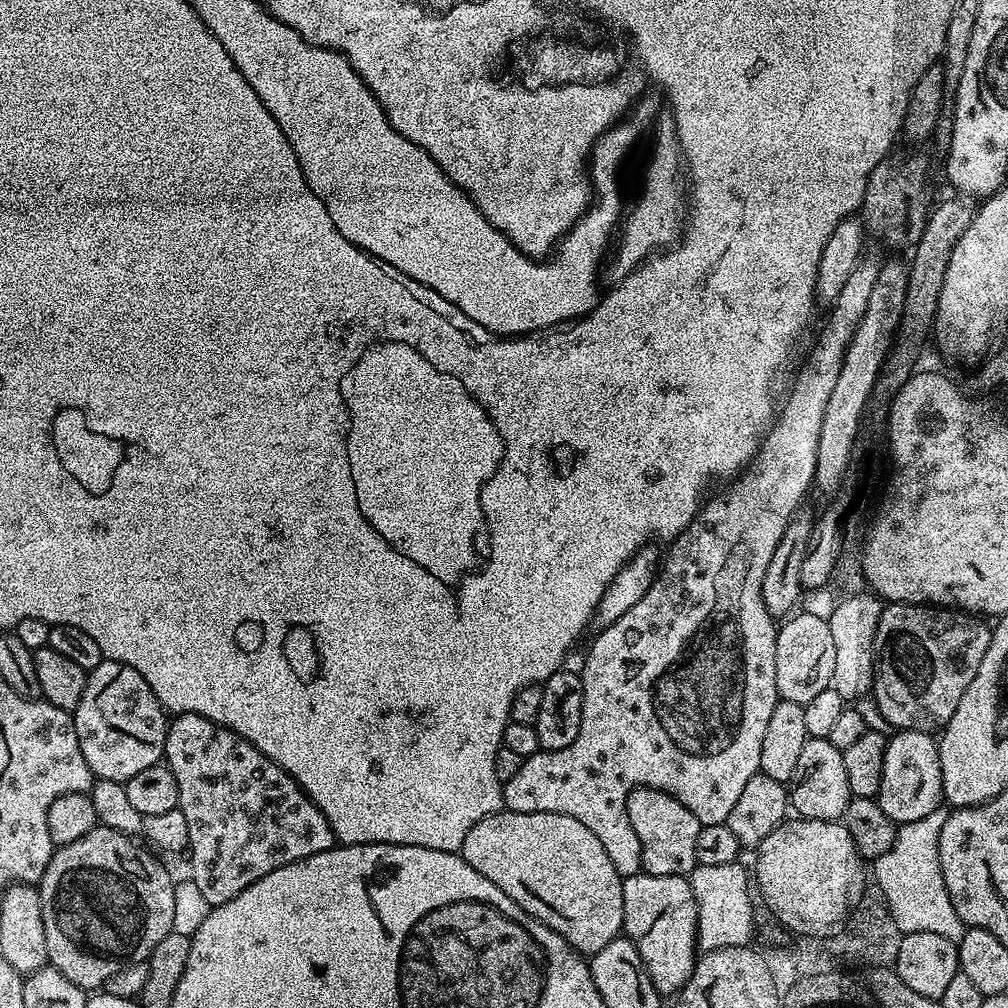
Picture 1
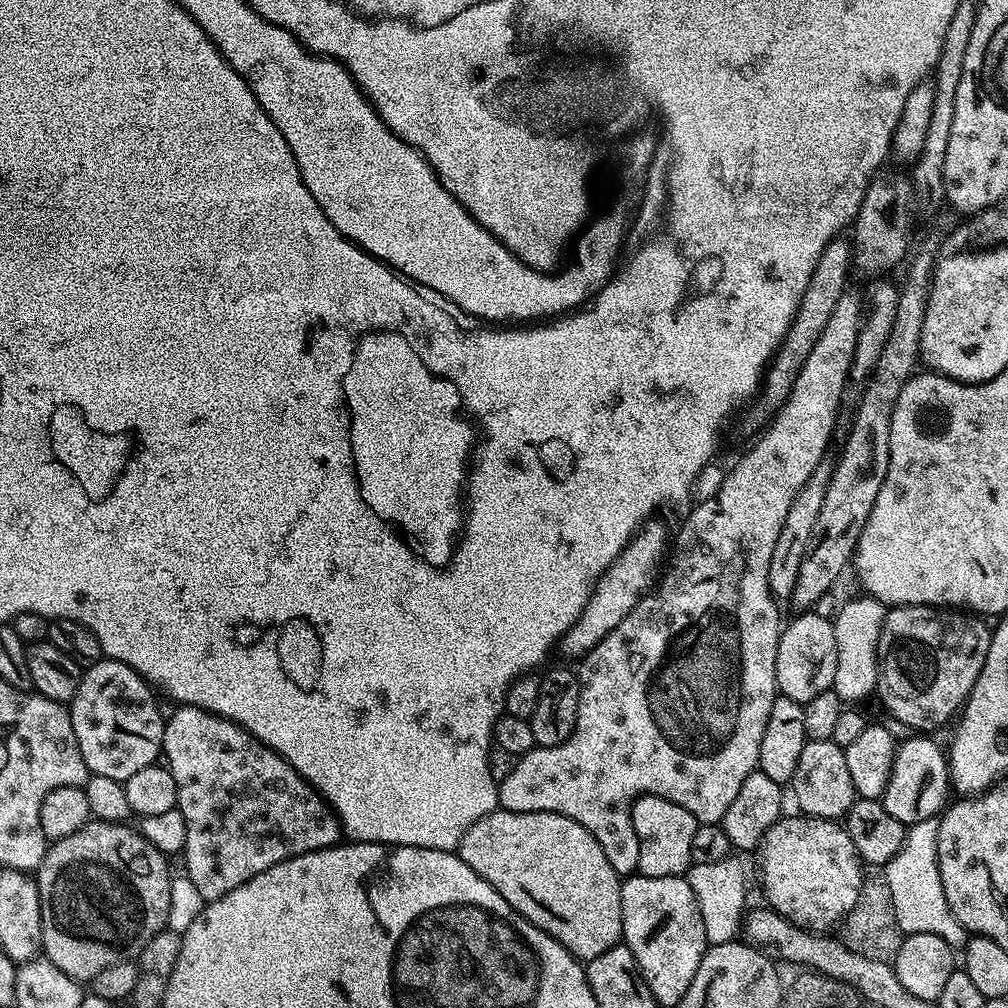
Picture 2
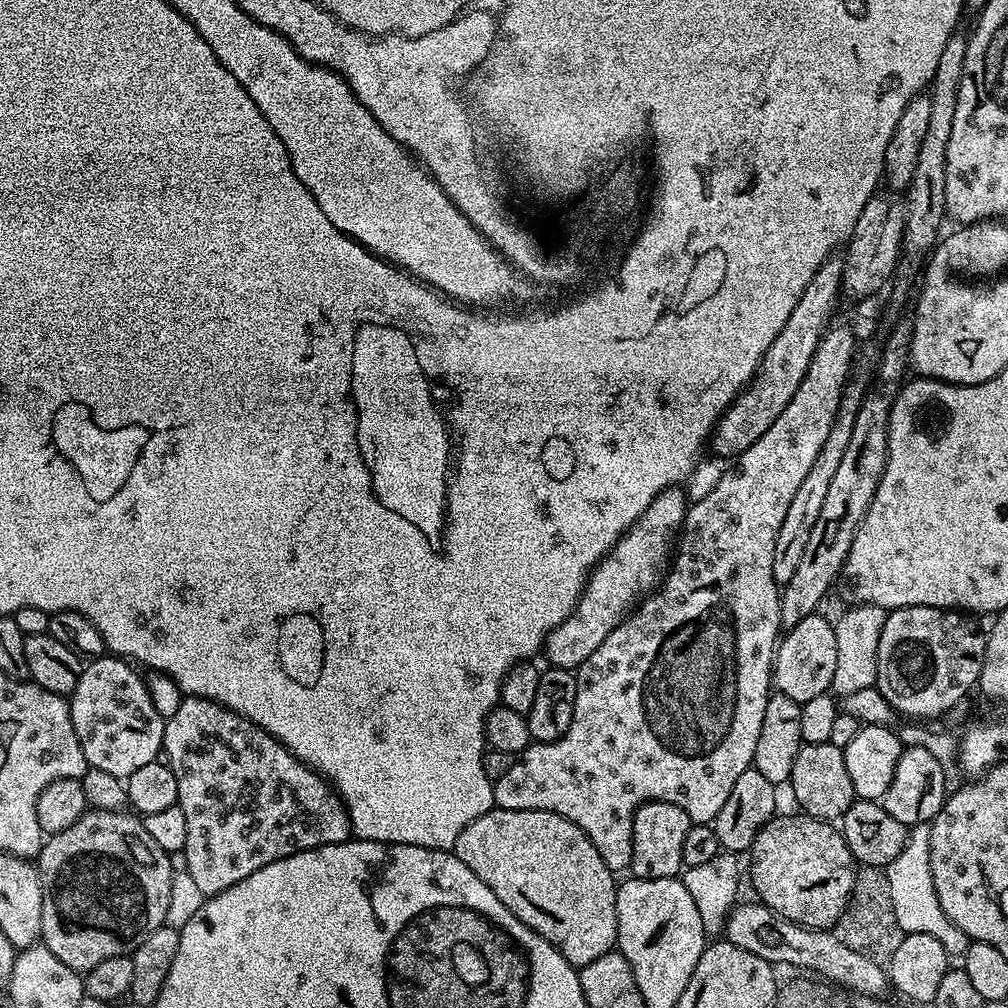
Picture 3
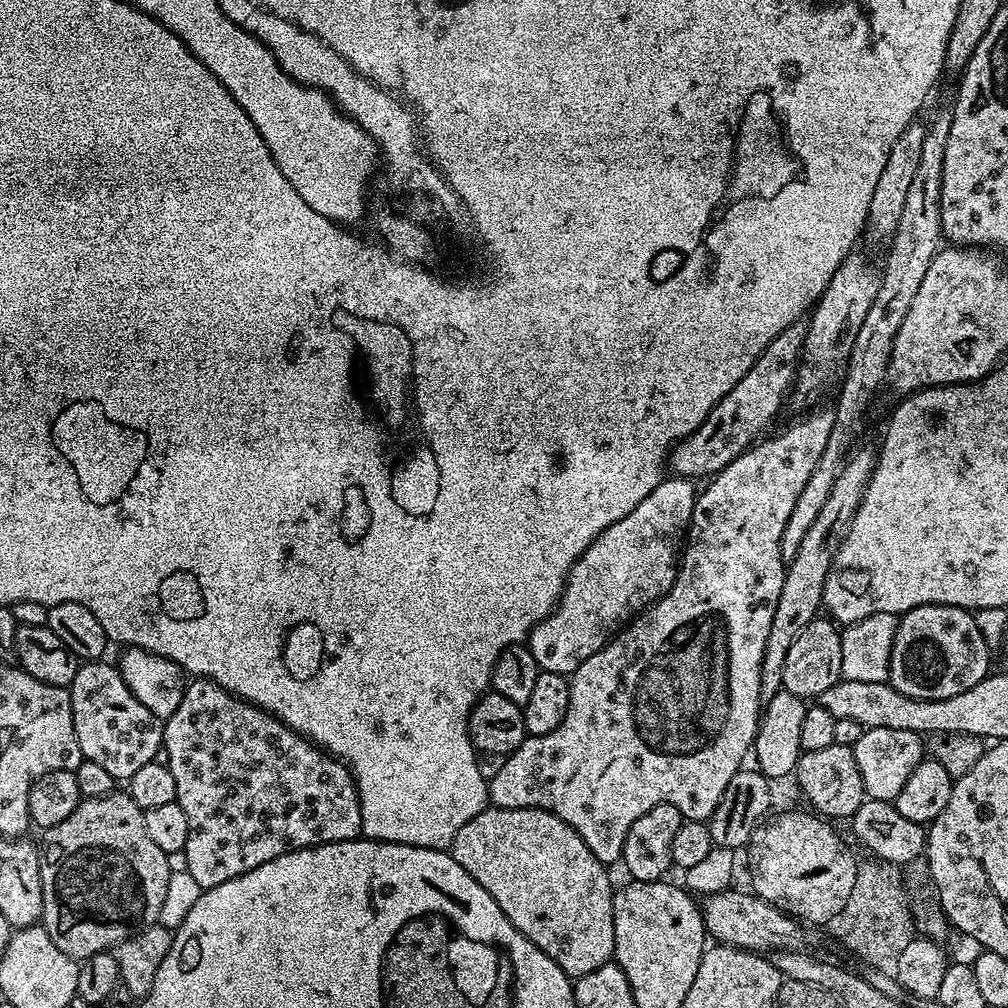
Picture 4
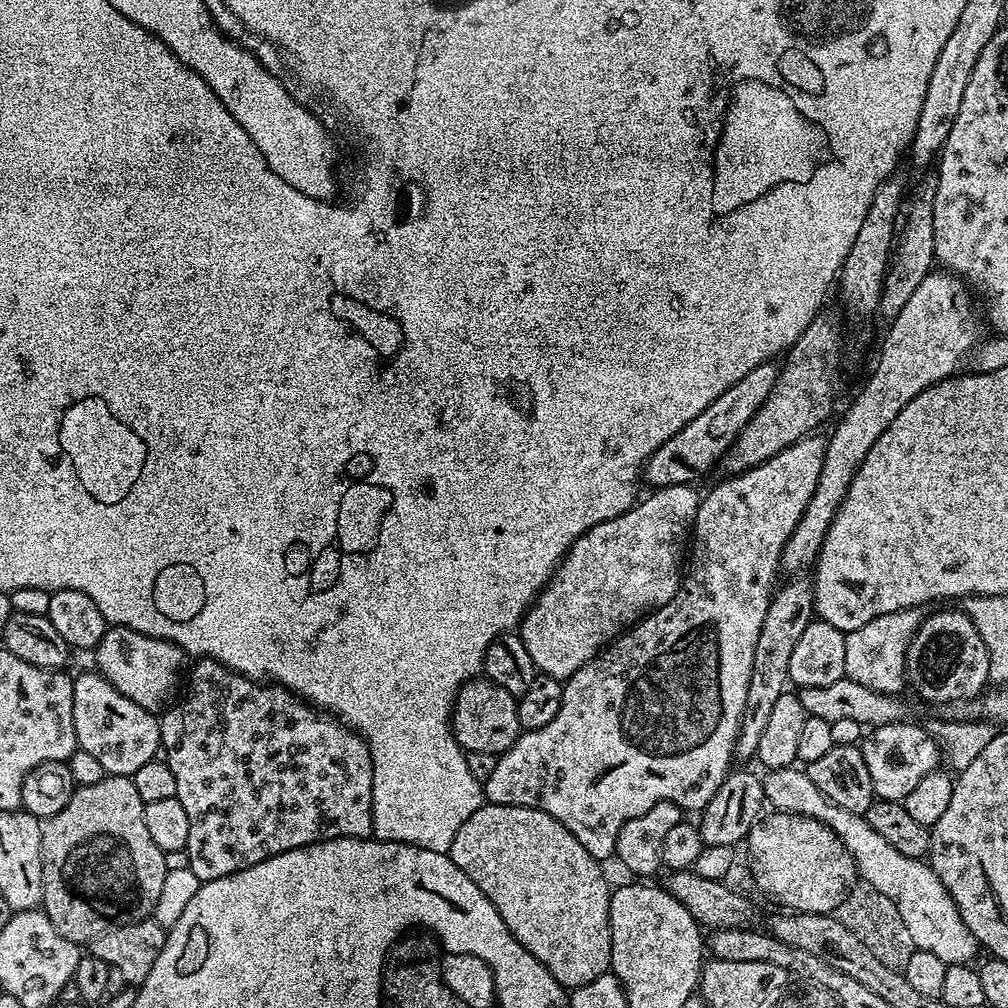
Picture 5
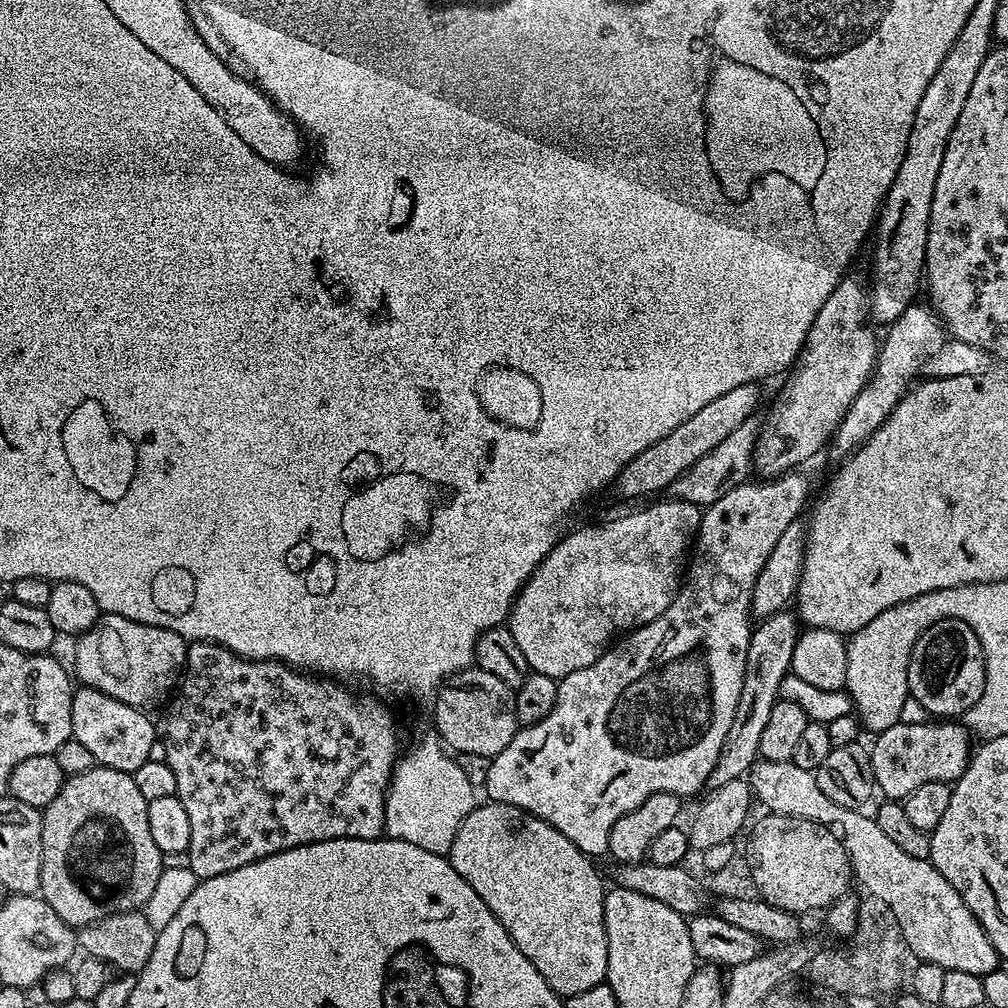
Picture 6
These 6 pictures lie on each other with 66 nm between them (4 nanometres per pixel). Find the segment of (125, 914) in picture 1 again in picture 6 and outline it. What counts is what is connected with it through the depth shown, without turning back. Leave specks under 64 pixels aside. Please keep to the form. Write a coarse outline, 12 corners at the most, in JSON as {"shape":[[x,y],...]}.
{"shape":[[132,773],[42,809],[38,892],[73,930],[143,909],[164,872]]}

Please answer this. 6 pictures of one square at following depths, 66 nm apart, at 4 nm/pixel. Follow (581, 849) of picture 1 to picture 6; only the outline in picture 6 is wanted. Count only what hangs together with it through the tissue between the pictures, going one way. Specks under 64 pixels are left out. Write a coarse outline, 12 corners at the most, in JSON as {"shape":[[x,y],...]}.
{"shape":[[518,806],[447,857],[557,996],[605,983],[606,883]]}

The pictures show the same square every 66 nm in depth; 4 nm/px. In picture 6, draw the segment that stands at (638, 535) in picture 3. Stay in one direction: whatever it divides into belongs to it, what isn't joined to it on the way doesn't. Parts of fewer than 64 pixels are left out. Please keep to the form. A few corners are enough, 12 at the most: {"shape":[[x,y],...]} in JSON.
{"shape":[[663,499],[556,541],[506,626],[559,682],[654,622],[702,508]]}

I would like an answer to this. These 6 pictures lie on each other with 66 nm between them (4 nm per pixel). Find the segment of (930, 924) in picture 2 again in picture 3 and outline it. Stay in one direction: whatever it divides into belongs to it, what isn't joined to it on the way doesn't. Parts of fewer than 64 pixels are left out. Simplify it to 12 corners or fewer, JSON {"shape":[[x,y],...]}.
{"shape":[[915,825],[886,873],[898,926],[934,934],[949,957],[970,941],[938,902],[931,827]]}

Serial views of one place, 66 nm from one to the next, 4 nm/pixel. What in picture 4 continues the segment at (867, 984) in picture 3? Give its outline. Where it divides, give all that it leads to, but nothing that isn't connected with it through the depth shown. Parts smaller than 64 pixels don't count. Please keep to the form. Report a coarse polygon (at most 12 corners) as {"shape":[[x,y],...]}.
{"shape":[[751,890],[703,897],[704,931],[767,954],[803,949],[801,921]]}

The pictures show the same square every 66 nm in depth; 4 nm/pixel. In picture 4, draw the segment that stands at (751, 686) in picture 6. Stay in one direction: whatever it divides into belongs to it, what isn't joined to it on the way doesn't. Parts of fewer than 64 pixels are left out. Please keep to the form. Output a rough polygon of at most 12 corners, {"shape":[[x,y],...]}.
{"shape":[[854,448],[785,569],[759,688],[783,689],[790,646],[817,617],[834,554],[876,468]]}

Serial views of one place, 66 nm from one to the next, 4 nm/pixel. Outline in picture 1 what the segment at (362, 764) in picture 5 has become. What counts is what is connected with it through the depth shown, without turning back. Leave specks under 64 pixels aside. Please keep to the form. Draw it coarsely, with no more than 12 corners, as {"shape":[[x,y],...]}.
{"shape":[[179,713],[164,760],[209,906],[334,846],[269,756]]}

